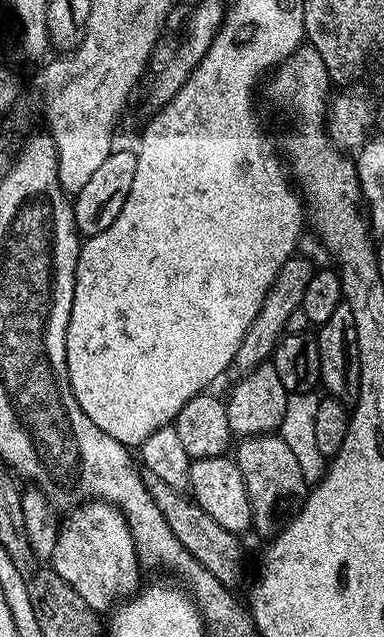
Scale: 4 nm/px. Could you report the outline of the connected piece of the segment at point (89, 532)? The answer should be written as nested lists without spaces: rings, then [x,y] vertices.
[[[96,500],[82,502],[80,506],[72,507],[64,515],[57,531],[51,565],[55,572],[59,572],[59,576],[63,576],[63,580],[67,580],[67,584],[71,584],[71,588],[75,588],[75,592],[79,592],[79,596],[83,596],[86,604],[98,612],[112,611],[118,603],[138,593],[139,590],[139,585],[137,586],[139,563],[133,537],[127,520],[110,502]]]

